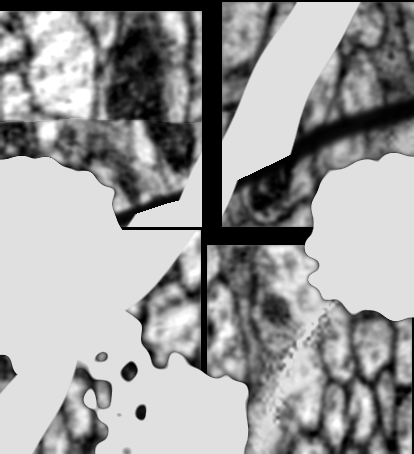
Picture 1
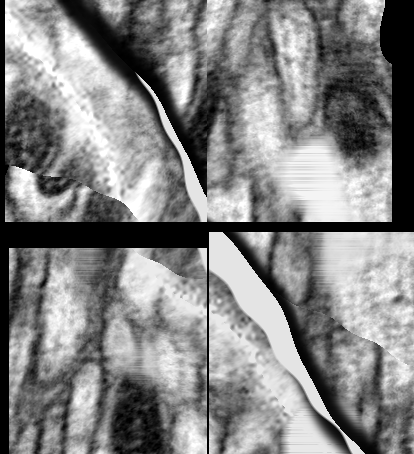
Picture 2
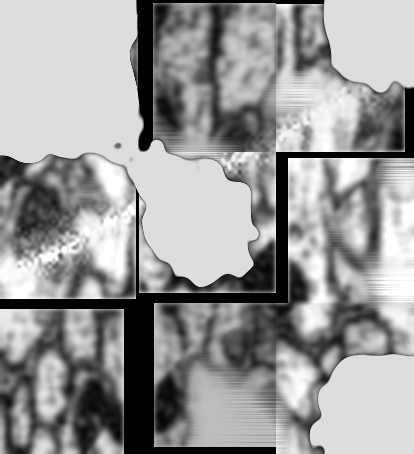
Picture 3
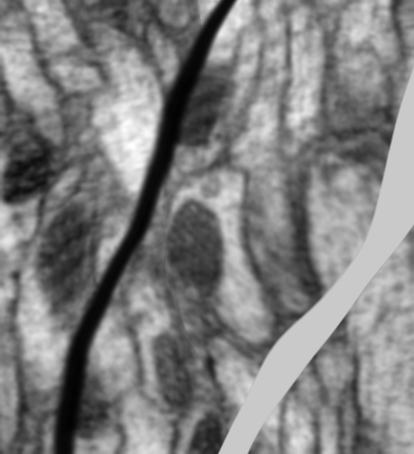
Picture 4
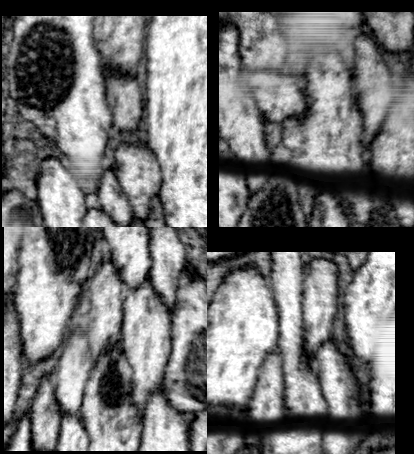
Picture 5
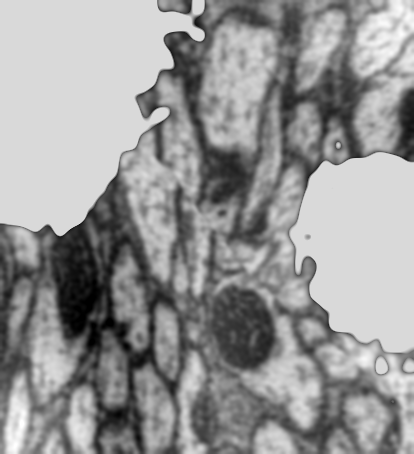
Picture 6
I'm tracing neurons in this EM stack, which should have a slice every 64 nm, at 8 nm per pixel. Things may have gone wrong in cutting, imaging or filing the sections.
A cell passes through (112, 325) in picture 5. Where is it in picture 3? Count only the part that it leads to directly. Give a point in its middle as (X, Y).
(80, 322)

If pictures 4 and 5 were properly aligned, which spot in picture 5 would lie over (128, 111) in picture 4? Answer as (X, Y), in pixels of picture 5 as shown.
(320, 137)

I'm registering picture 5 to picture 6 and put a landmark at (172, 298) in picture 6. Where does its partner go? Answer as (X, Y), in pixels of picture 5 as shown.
(175, 242)

